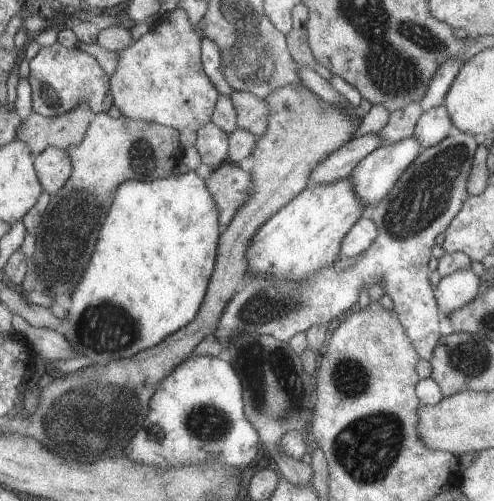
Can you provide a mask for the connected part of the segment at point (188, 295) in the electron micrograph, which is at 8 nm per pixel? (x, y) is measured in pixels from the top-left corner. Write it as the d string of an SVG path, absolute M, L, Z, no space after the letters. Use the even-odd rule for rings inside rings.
M194 171L179 176L158 178L151 182L126 180L124 184L120 184L113 197L109 215L106 216L105 224L102 225L102 231L100 231L100 237L98 237L98 249L94 249L94 255L90 259L90 265L88 265L86 273L84 273L82 281L78 283L78 289L74 289L72 297L70 297L72 301L69 301L68 305L66 305L68 316L63 321L65 329L62 334L72 344L76 356L89 357L96 364L105 366L111 361L136 356L137 353L144 352L145 349L153 348L155 345L160 344L162 340L177 332L178 329L184 328L185 325L194 320L201 309L206 293L208 293L208 287L216 269L222 228L219 221L218 205L215 204L215 199L212 199L210 189L207 188L207 185L204 185L204 181Z

